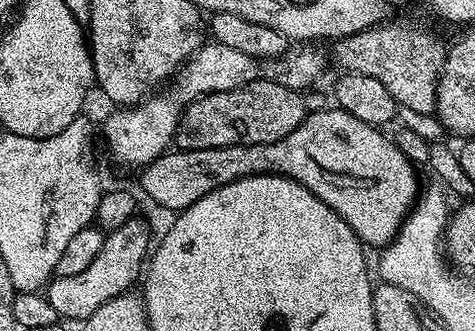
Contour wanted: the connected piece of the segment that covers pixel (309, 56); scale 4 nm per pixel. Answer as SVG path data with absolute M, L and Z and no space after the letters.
M216 43L202 44L201 48L185 62L185 68L177 74L168 87L148 96L138 105L117 107L105 121L105 137L109 140L109 149L117 161L125 165L144 167L159 159L174 144L177 135L177 124L185 106L190 105L196 97L219 91L231 91L247 83L258 80L275 80L288 89L305 91L321 75L325 59L317 47L301 47L282 54L272 61L262 64L258 58L243 55L235 47Z

